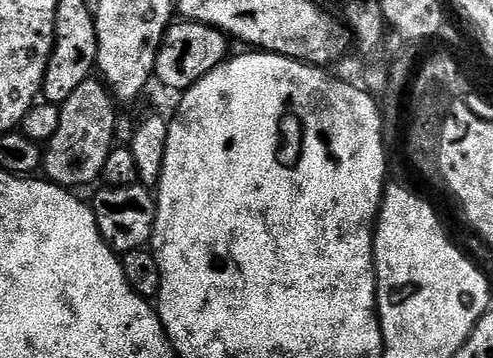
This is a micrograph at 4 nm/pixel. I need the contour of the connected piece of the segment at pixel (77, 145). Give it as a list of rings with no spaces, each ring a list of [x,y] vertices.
[[[98,79],[80,83],[80,87],[76,87],[76,91],[72,91],[72,95],[68,95],[68,99],[60,107],[60,127],[56,127],[56,135],[52,135],[52,139],[45,142],[44,145],[40,169],[45,180],[53,181],[54,184],[61,185],[64,189],[78,191],[81,185],[90,185],[94,180],[97,182],[101,178],[104,171],[104,159],[108,159],[110,150],[116,145],[114,108],[116,108],[116,102],[110,90]]]

